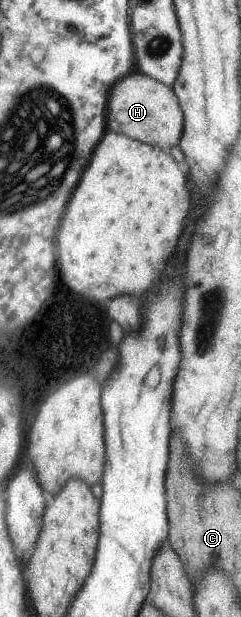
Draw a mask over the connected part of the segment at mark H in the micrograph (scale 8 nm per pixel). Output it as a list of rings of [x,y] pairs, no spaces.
[[[128,74],[112,84],[108,94],[107,131],[127,136],[160,150],[168,150],[178,142],[184,128],[184,117],[178,98],[170,86],[164,86],[145,74]]]

